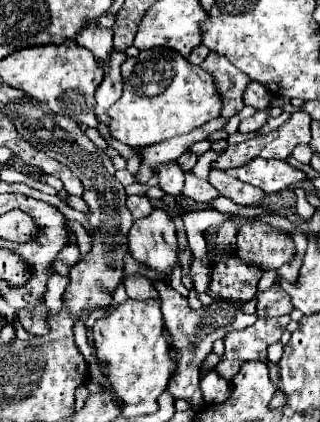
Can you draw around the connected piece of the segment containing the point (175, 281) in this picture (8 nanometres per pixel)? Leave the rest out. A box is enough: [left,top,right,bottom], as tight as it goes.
[170,251,189,297]

